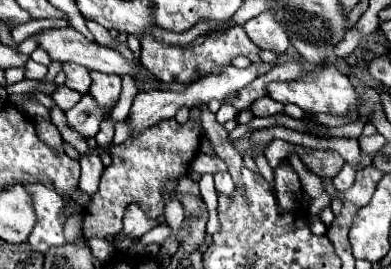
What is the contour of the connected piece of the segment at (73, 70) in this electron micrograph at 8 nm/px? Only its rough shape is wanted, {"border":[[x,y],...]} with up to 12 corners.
{"border":[[63,64],[67,74],[65,86],[85,94],[91,78],[89,70],[71,64]]}

